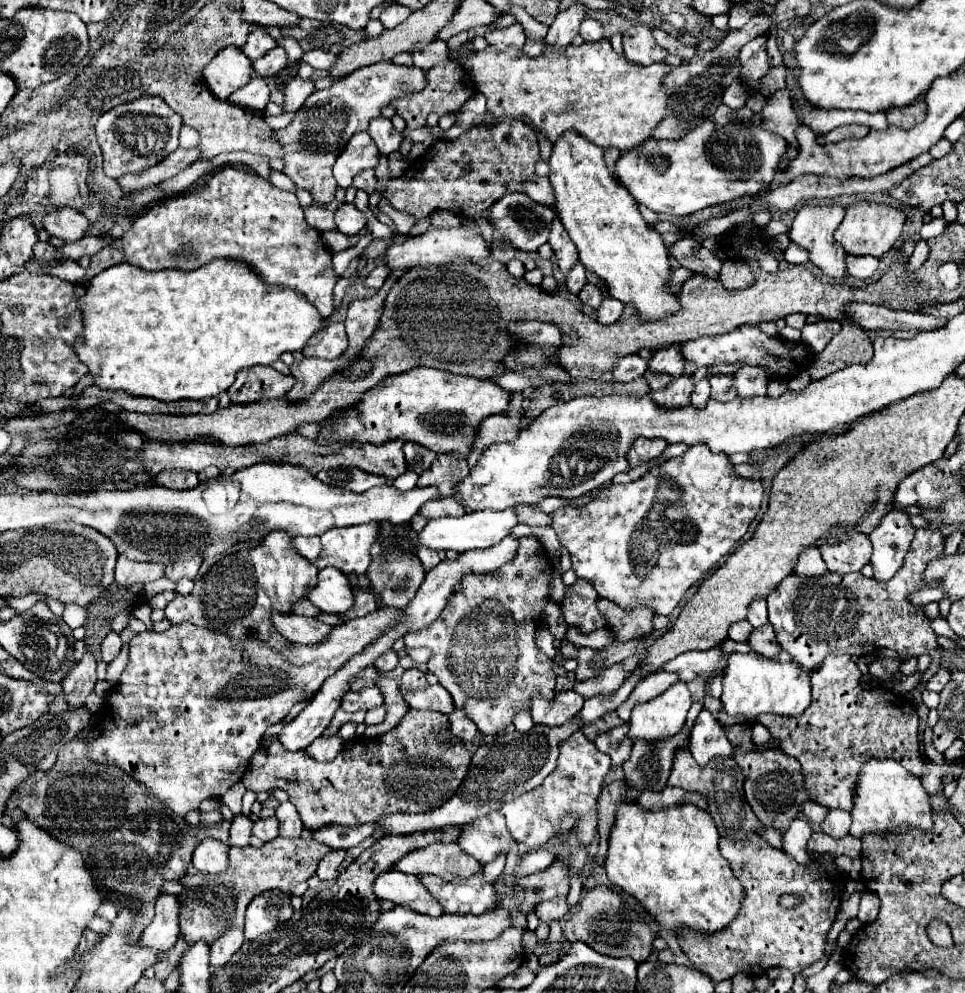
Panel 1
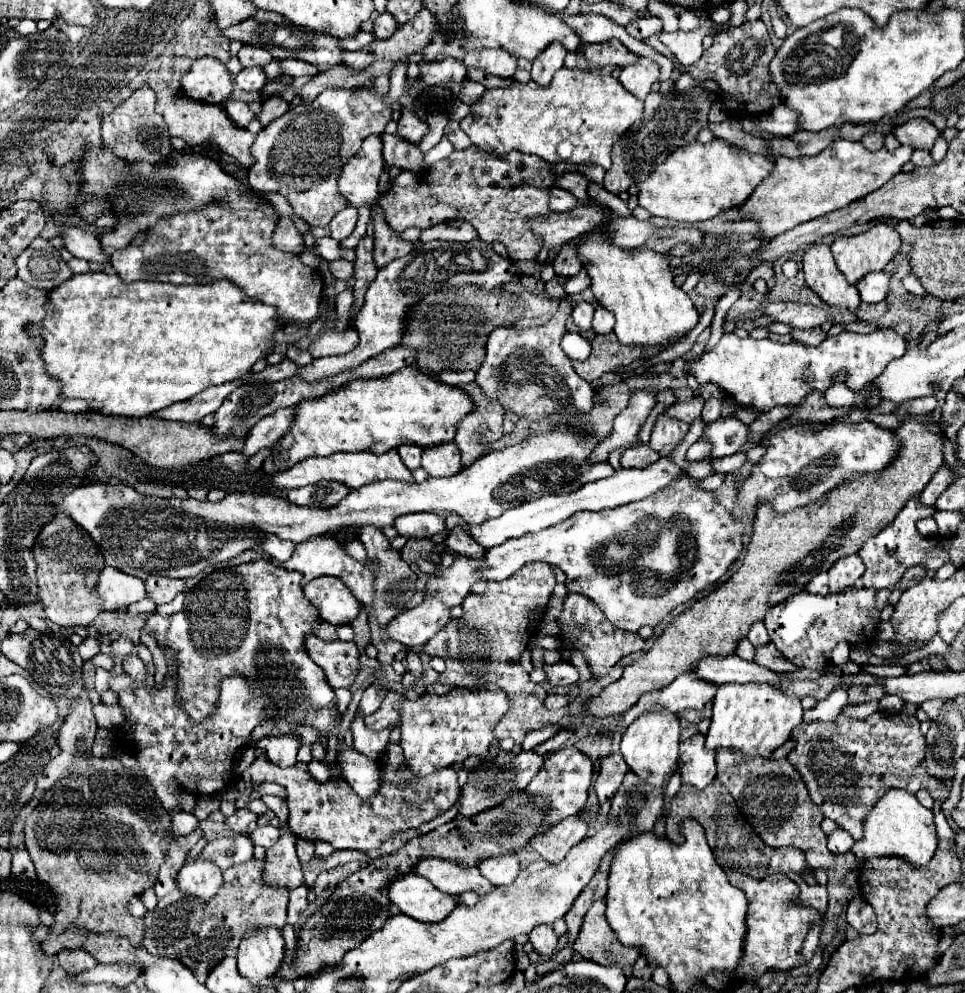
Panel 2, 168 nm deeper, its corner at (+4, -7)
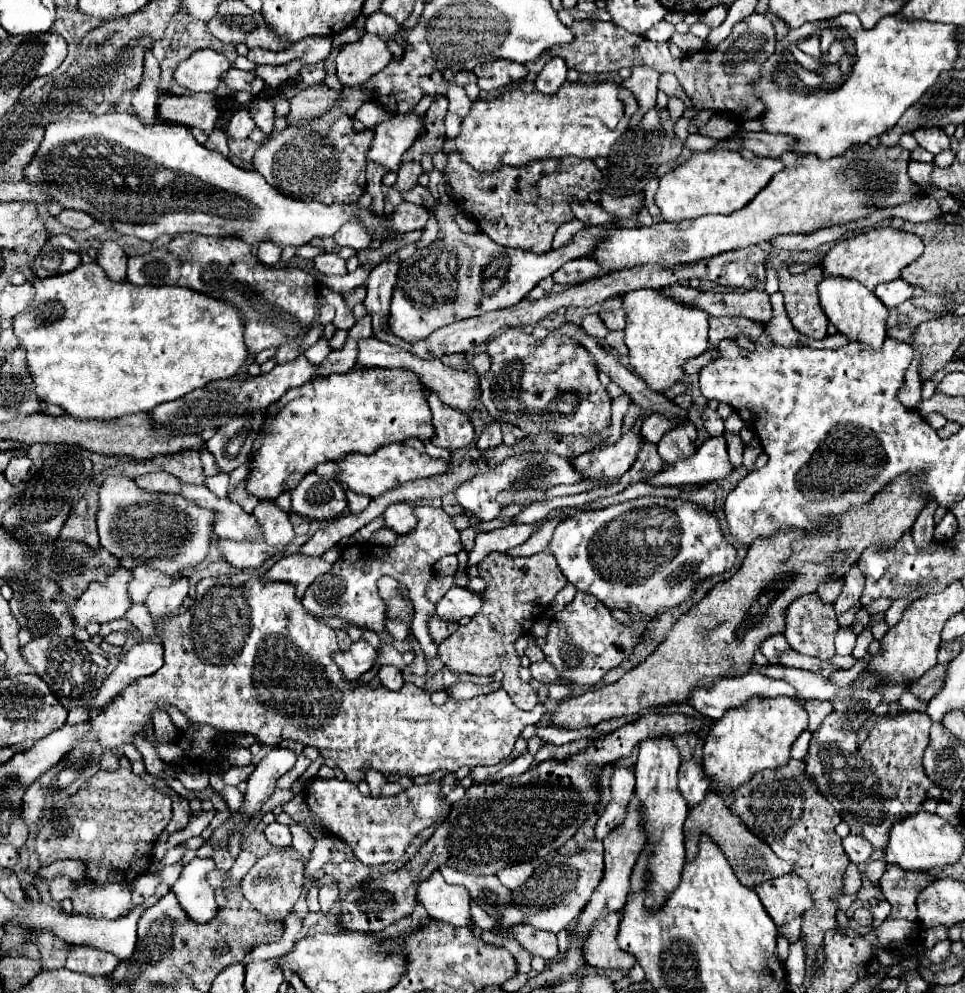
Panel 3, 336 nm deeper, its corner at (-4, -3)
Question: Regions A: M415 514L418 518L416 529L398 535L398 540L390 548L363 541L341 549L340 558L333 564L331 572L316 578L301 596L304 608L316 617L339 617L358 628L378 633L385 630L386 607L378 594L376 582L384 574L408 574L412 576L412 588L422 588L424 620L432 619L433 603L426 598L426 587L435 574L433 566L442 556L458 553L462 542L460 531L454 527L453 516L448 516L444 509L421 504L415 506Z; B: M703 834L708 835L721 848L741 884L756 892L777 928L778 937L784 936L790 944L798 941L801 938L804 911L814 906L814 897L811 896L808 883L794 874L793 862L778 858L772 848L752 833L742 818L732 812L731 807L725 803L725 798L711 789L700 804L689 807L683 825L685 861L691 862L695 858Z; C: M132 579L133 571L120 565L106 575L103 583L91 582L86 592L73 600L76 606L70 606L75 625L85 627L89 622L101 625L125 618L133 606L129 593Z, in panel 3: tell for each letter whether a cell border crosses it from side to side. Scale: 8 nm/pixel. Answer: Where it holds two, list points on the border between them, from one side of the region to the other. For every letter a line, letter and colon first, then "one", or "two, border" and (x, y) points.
A: one
B: two, border (792, 872), (757, 883), (753, 888)
C: one

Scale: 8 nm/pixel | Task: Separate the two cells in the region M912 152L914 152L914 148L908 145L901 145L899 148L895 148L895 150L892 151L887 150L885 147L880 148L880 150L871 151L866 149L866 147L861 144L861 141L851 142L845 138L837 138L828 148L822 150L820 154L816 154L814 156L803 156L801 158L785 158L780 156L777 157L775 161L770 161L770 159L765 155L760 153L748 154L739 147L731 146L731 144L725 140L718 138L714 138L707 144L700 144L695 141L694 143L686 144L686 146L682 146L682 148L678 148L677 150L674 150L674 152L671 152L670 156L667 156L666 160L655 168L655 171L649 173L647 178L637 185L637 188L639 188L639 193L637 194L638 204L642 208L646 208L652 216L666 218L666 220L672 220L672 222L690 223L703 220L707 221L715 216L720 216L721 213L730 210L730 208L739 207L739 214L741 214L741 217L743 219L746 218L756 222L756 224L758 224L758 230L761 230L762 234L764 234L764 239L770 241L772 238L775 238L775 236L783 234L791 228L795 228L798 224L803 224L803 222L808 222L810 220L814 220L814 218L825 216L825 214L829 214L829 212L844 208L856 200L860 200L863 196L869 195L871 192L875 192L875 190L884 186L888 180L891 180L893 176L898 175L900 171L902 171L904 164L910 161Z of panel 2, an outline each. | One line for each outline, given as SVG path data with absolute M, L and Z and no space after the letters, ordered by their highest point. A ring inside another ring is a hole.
M725 140L686 144L671 152L655 171L639 183L638 204L658 218L672 222L699 222L741 207L750 194L773 171L773 161L762 154L746 153Z
M837 138L828 148L814 156L777 157L773 161L770 176L756 186L739 207L739 214L743 219L756 222L764 239L770 241L798 224L825 216L875 192L902 171L904 164L910 161L912 152L914 148L908 145L901 145L892 151L885 147L871 151L861 141Z

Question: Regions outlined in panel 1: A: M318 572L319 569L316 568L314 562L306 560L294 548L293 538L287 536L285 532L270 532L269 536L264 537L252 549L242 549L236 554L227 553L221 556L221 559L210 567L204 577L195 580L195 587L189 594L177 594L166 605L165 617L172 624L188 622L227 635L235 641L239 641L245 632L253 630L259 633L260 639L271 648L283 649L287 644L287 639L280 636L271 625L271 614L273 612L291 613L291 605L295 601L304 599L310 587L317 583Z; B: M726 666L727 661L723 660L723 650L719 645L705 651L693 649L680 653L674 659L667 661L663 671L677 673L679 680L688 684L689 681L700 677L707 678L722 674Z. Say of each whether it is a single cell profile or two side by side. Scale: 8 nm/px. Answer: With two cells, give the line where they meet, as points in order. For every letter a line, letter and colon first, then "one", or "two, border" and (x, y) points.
A: one
B: one

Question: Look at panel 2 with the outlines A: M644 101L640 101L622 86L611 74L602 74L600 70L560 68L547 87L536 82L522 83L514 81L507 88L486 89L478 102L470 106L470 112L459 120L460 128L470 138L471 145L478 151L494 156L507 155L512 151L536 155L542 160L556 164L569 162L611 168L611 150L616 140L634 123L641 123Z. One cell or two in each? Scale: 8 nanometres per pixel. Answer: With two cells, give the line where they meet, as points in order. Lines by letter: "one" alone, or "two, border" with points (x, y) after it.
A: one

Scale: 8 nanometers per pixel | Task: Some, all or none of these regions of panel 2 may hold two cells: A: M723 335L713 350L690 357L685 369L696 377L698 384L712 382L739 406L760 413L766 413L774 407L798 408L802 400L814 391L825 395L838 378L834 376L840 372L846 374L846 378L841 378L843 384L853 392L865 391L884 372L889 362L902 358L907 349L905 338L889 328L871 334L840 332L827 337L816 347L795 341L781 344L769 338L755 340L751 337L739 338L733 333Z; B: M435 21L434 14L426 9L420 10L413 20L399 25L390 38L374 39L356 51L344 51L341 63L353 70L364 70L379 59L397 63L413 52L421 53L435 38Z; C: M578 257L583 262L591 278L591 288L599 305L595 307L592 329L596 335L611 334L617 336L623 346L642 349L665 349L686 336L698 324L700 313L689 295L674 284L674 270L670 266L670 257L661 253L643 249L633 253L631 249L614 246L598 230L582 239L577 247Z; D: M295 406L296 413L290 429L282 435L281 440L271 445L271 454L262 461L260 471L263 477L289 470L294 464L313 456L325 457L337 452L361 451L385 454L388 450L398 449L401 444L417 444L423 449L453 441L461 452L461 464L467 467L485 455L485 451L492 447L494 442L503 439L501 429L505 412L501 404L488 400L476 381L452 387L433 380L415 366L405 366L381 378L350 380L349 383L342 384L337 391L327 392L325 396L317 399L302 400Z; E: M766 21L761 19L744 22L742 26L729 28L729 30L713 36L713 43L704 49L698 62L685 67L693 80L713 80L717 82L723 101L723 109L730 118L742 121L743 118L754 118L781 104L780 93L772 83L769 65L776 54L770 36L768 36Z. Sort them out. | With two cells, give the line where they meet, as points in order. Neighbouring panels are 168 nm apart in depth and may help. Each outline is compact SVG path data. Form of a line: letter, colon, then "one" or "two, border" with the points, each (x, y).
A: one
B: one
C: two, border (599, 305), (613, 315), (613, 332)
D: two, border (454, 387), (463, 390), (472, 403), (472, 409), (455, 426), (455, 440)
E: one

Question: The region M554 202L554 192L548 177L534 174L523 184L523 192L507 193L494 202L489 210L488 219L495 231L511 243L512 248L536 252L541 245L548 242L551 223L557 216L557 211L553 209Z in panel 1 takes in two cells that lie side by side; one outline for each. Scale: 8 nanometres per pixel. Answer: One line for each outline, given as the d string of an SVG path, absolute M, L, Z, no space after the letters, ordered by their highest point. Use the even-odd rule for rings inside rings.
M534 174L532 178L523 184L523 192L536 203L550 207L554 205L554 192L548 177L540 177Z
M512 192L491 205L488 219L495 231L511 243L512 248L532 253L548 242L551 223L555 216L557 211L553 207L532 201L524 192Z

